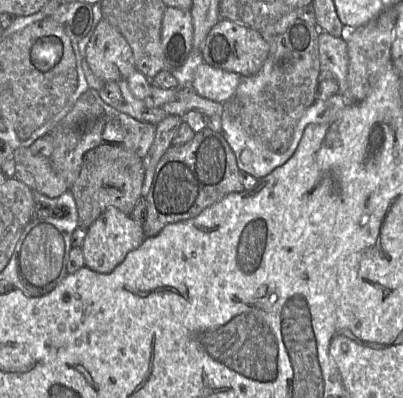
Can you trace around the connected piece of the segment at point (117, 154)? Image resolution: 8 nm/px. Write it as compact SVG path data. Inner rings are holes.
M101 145L88 151L78 178L69 189L76 202L79 227L88 229L109 207L130 215L142 198L144 178L143 159L124 147Z

